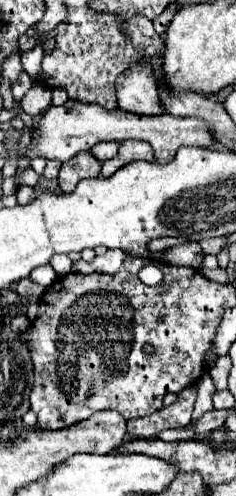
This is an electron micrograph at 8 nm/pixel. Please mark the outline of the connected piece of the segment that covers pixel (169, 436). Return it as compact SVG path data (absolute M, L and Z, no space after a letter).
M193 424L181 428L181 430L163 430L161 432L161 440L191 440L195 438L195 432L191 428Z

